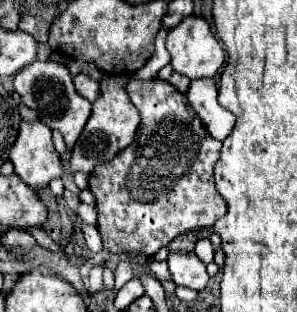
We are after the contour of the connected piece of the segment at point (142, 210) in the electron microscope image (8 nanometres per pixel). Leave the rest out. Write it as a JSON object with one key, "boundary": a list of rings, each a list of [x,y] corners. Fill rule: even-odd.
{"boundary":[[[131,78],[127,84],[127,94],[141,114],[139,136],[125,150],[117,152],[113,160],[95,166],[95,170],[89,174],[89,190],[95,194],[95,208],[99,216],[97,228],[103,236],[103,248],[113,254],[145,252],[153,256],[175,236],[213,226],[227,212],[227,204],[213,182],[213,166],[219,158],[221,142],[207,134],[201,118],[197,118],[185,94],[175,90],[175,86],[169,82],[163,82],[159,78]]]}

